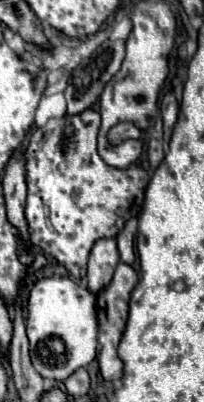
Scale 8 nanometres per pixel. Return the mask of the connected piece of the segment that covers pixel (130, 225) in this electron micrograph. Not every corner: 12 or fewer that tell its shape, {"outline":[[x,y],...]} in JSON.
{"outline":[[136,218],[126,222],[116,236],[120,260],[134,262]]}

